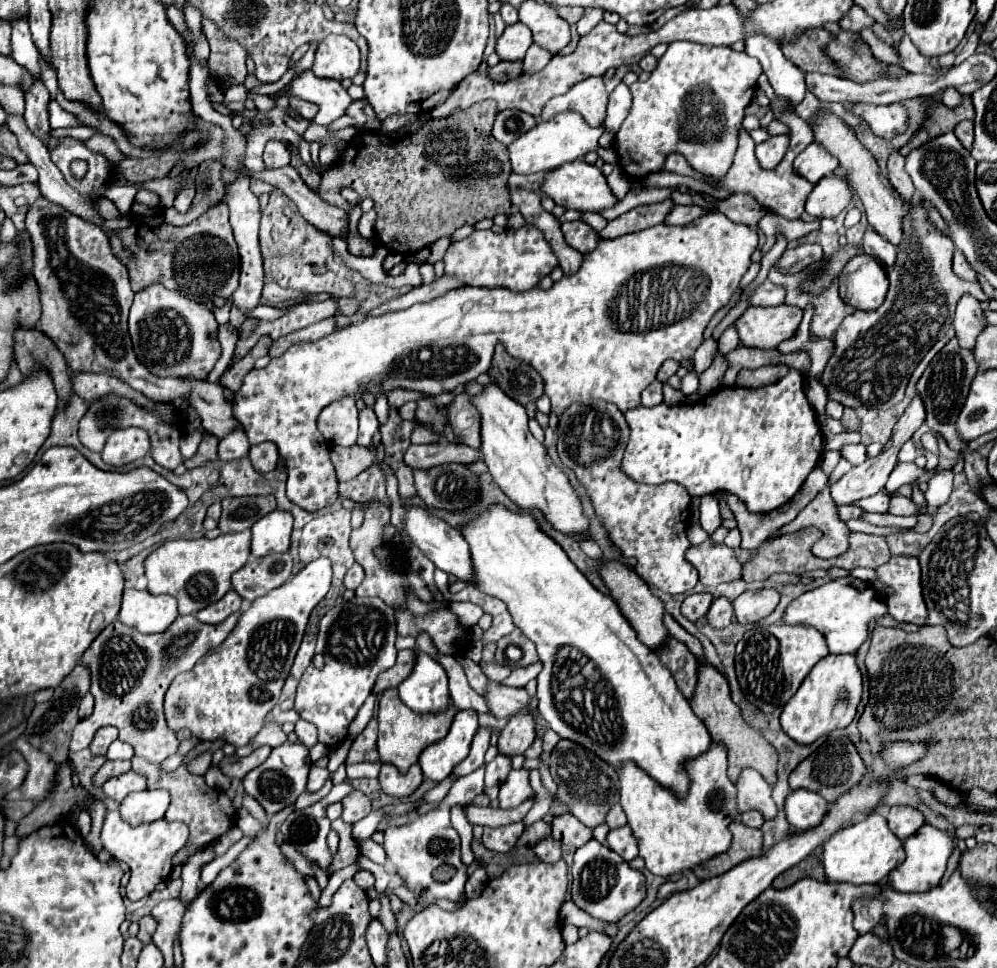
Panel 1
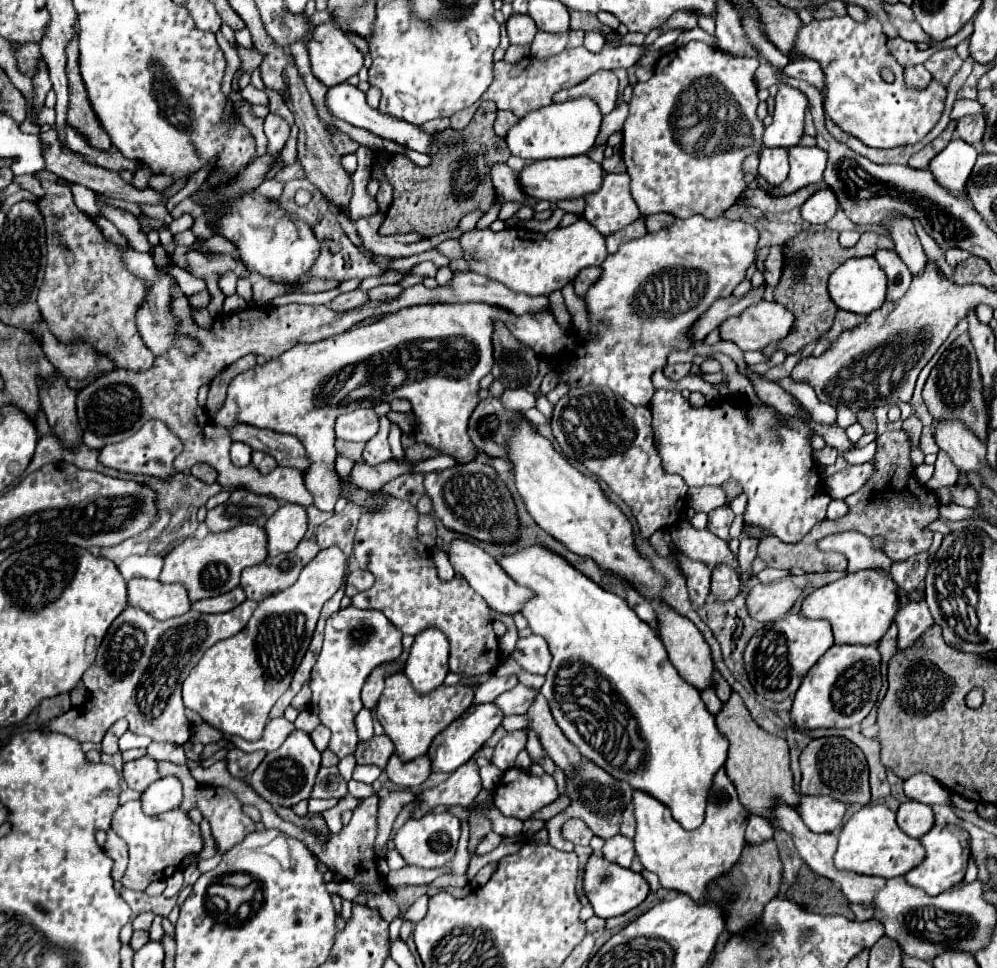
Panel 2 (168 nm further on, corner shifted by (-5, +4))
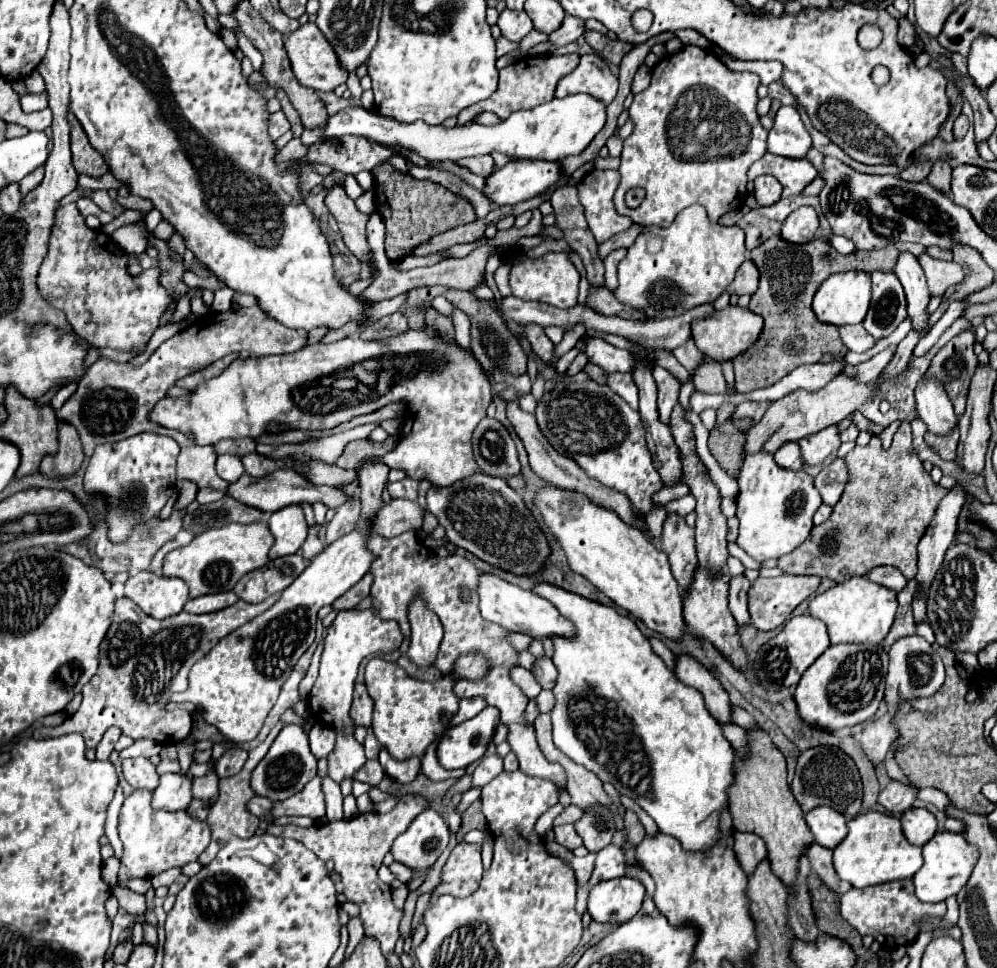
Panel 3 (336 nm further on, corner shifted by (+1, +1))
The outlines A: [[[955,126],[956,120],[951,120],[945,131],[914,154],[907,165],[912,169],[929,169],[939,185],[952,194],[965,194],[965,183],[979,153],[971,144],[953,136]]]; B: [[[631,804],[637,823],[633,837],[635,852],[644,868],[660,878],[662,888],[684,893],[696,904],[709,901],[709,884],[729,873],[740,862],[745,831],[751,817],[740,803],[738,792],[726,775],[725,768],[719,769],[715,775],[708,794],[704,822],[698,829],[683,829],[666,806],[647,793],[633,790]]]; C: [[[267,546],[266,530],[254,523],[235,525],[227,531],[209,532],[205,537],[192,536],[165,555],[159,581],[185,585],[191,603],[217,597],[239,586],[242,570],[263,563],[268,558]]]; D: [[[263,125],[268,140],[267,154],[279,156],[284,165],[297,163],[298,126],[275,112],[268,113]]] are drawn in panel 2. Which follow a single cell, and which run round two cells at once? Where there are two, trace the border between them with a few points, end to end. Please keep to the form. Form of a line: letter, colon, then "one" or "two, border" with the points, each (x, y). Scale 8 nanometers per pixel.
A: two, border (954, 137), (929, 163), (929, 168)
B: one
C: one
D: two, border (291, 124), (289, 135), (280, 150), (279, 156)

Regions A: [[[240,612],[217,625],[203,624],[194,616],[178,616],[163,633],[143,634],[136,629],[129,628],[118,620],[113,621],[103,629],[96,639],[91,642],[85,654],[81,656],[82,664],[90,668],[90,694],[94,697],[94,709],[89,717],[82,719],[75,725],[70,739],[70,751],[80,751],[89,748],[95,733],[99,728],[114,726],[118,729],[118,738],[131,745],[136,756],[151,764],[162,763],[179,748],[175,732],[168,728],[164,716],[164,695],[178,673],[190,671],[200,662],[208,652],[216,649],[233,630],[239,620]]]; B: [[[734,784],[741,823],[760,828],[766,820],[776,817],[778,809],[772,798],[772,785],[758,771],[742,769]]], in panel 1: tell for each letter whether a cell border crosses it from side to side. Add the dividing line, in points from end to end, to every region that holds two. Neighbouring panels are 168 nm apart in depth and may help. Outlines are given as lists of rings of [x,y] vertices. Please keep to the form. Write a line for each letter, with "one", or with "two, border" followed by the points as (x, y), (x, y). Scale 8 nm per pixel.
A: one
B: two, border (740, 814), (745, 810), (755, 809), (762, 814), (765, 820)

